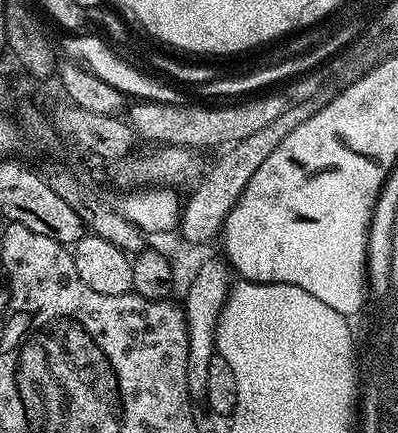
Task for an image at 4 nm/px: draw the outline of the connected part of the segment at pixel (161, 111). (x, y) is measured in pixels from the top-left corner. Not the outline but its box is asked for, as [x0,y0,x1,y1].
[127,92,287,152]

